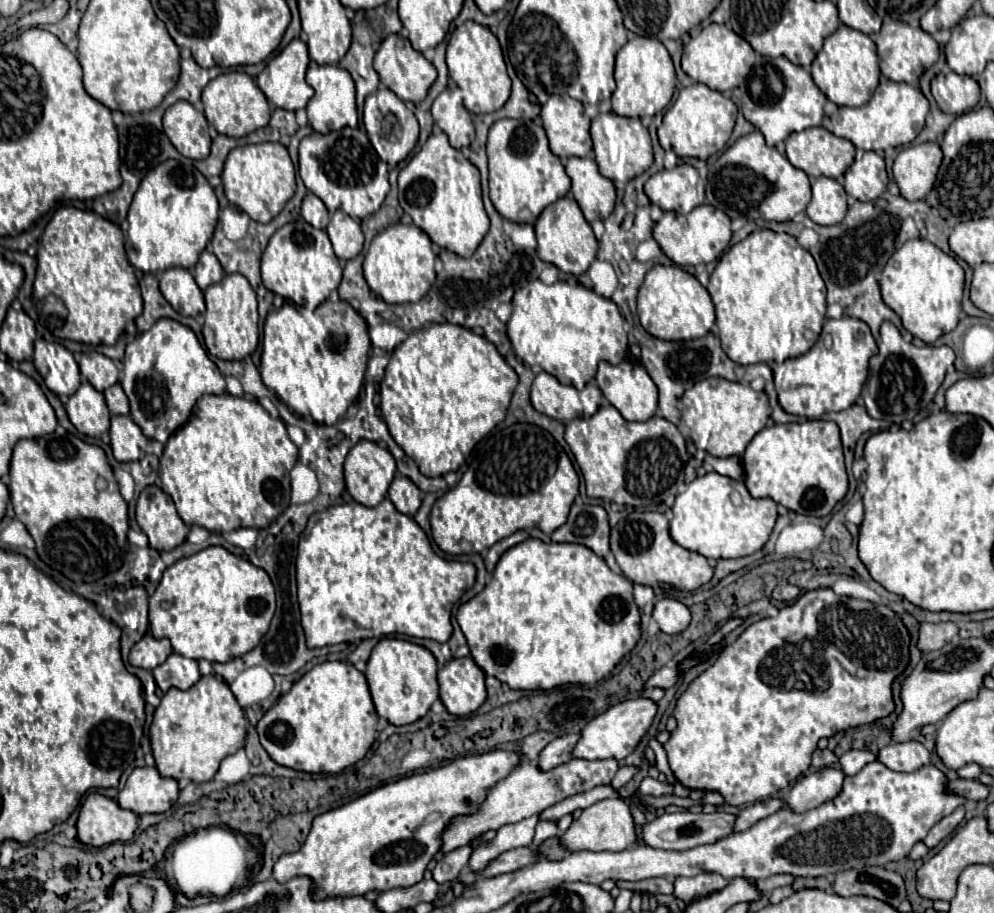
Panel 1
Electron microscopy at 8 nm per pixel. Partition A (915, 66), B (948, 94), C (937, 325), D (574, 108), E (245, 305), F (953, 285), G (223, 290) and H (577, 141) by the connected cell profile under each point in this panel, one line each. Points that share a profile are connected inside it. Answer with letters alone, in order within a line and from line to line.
A
B
C F
D H
E G

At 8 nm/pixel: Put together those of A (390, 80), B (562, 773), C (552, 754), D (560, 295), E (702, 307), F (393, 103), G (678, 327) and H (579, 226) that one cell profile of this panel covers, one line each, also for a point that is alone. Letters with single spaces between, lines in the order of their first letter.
A
B
C
D
E G
F
H

